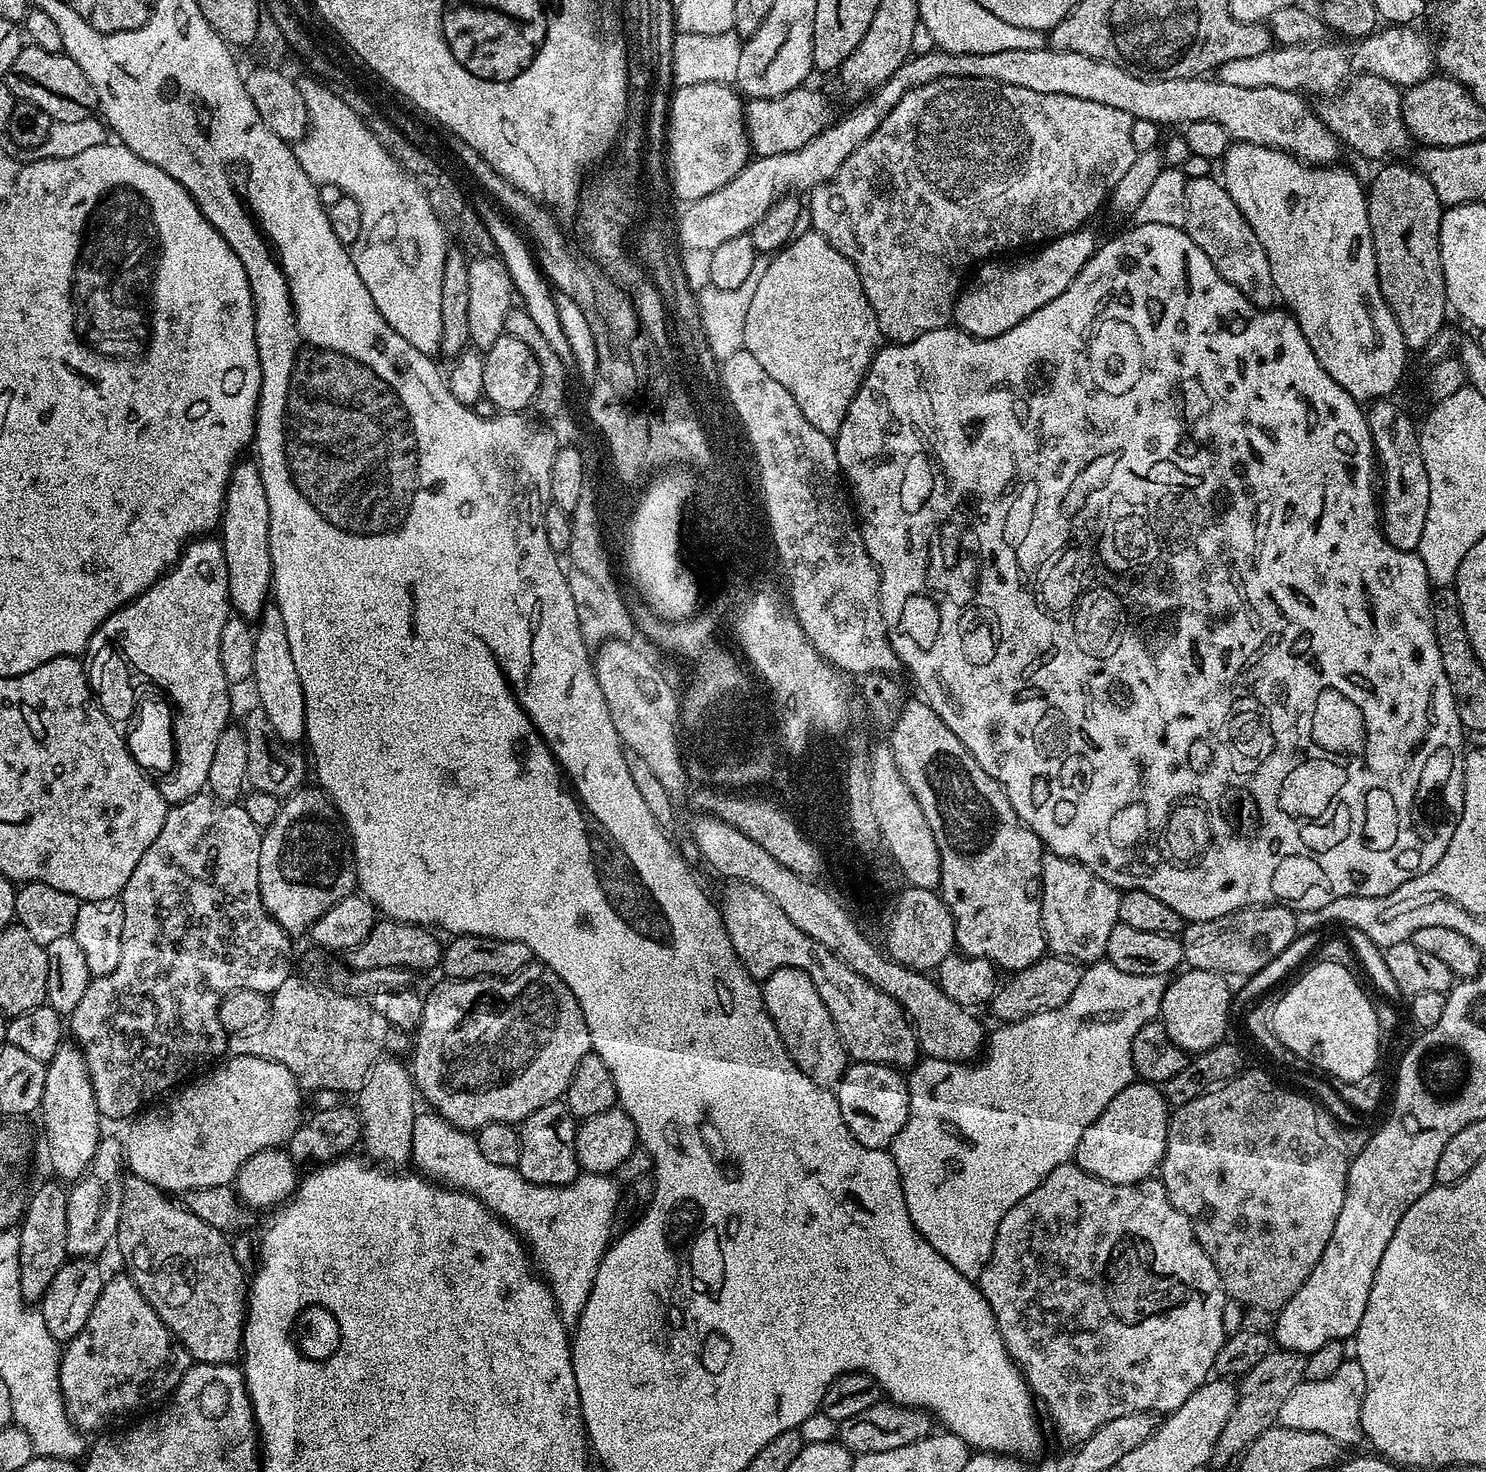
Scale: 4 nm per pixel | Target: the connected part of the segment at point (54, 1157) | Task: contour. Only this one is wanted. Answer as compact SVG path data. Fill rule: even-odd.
M75 1043L60 1045L58 1054L49 1060L46 1074L46 1090L38 1109L44 1115L44 1136L48 1139L48 1160L64 1182L75 1182L92 1164L94 1150L98 1150L102 1139L100 1124L102 1117L94 1102L94 1090L90 1082L84 1056Z

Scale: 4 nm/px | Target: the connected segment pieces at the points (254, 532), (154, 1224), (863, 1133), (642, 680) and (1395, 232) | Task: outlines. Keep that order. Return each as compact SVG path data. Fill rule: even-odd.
M241 459L232 469L218 536L224 546L231 607L245 620L255 621L263 614L272 592L270 506L266 502L266 486L262 486L260 466L255 459Z
M131 1174L125 1175L114 1248L120 1251L125 1266L129 1268L125 1269L146 1302L154 1306L158 1318L162 1318L164 1325L195 1363L230 1364L239 1361L246 1319L246 1272L244 1276L225 1233L202 1222L202 1218L184 1207L183 1203L176 1201L175 1204L172 1200L175 1199L169 1193L155 1188L150 1182Z
M849 1063L834 1091L842 1110L842 1118L846 1118L846 1126L850 1126L850 1134L862 1142L862 1146L887 1149L902 1126L906 1126L910 1114L908 1081L889 1065Z
M608 640L599 645L594 652L594 667L596 681L602 686L602 698L606 698L606 710L610 710L610 722L614 722L614 730L618 730L618 738L625 748L635 750L644 761L650 765L650 770L658 774L662 786L673 798L680 798L690 781L684 768L684 755L682 751L680 725L680 701L678 692L668 685L666 677L660 673L660 668L640 648L628 640Z
M1385 163L1385 168L1373 178L1372 185L1369 183L1366 188L1372 245L1376 255L1376 273L1382 298L1394 314L1406 346L1409 350L1423 350L1446 325L1444 312L1446 313L1448 308L1448 295L1440 257L1442 205L1438 194L1434 194L1434 186L1419 167L1407 168L1404 164L1387 164Z

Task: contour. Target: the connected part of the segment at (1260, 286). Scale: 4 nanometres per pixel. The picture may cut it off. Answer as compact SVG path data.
M1207 176L1188 180L1182 227L1196 243L1198 250L1210 258L1214 270L1218 270L1218 274L1234 285L1251 304L1261 310L1268 310L1275 305L1272 303L1277 303L1276 287L1270 274L1266 250L1262 250L1258 234L1250 230L1250 222L1246 222L1242 210L1234 206L1234 198L1230 198L1219 179Z

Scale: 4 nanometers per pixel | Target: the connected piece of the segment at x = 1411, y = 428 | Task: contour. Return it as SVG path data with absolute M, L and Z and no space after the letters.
M1393 399L1373 401L1366 410L1373 451L1382 473L1380 494L1381 531L1388 544L1403 552L1417 551L1430 504L1430 480L1422 458L1419 429L1416 422Z

